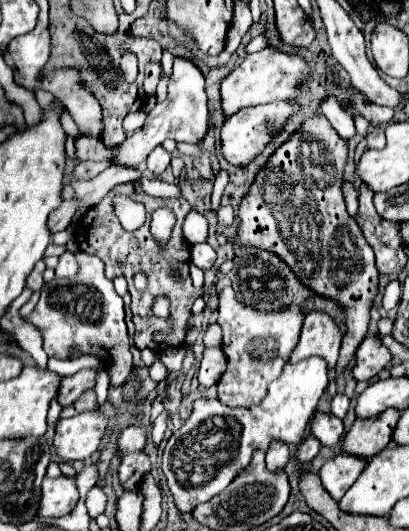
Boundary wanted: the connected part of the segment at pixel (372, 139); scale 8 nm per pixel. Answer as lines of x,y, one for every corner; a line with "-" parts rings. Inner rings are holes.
374,127
370,129
370,133
366,135
368,139
368,149
382,149
386,145
386,137
384,137
384,127

